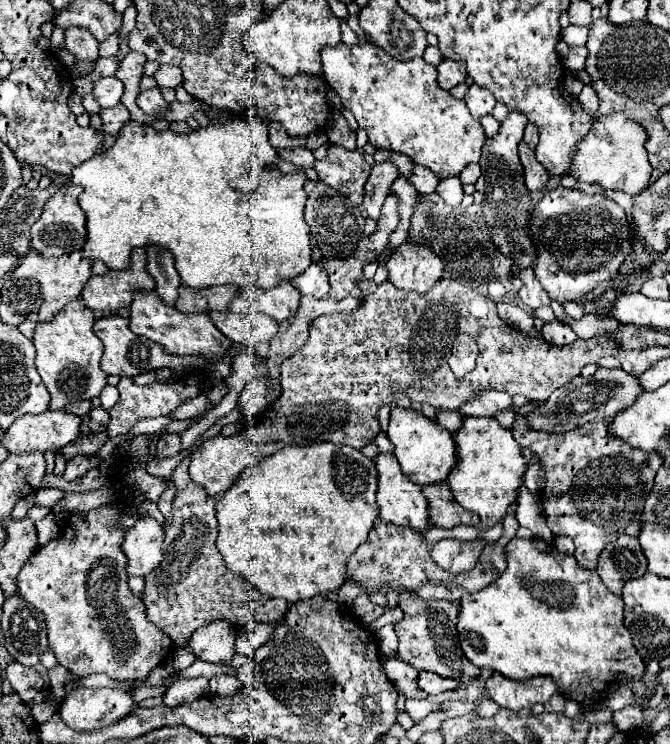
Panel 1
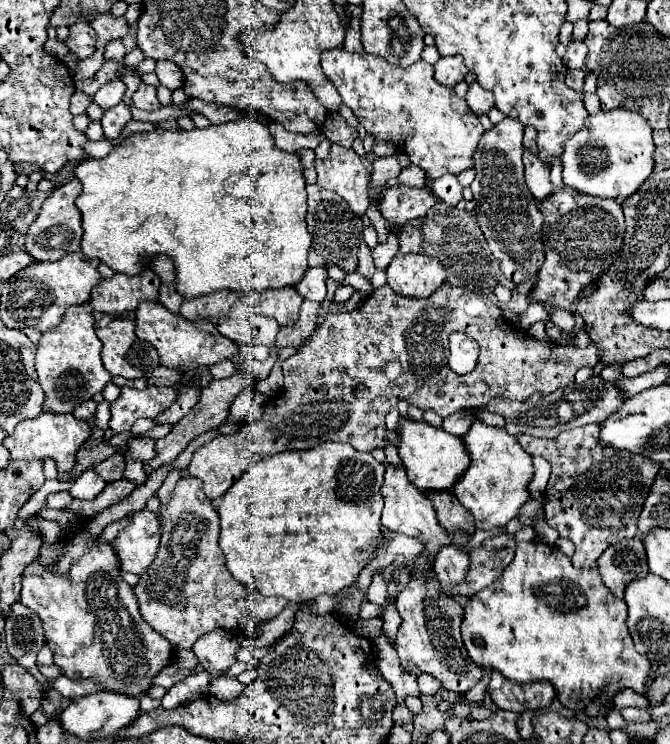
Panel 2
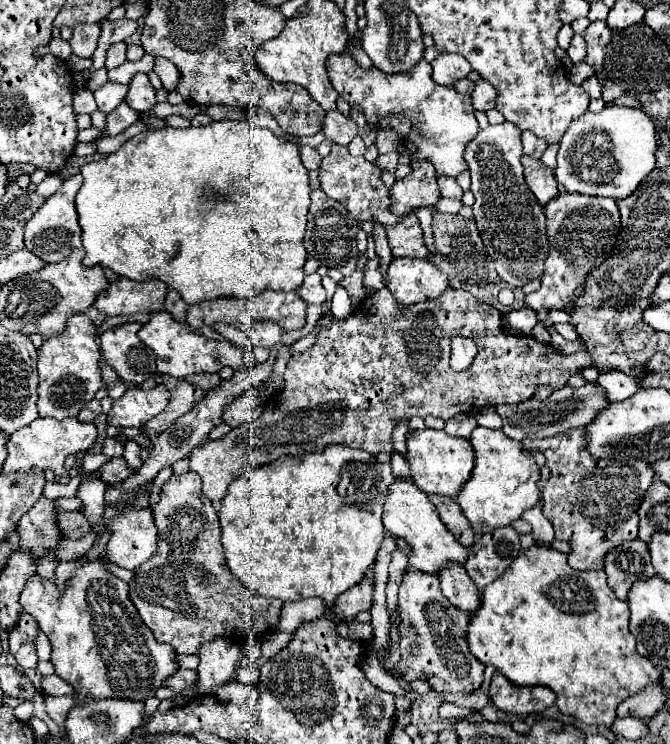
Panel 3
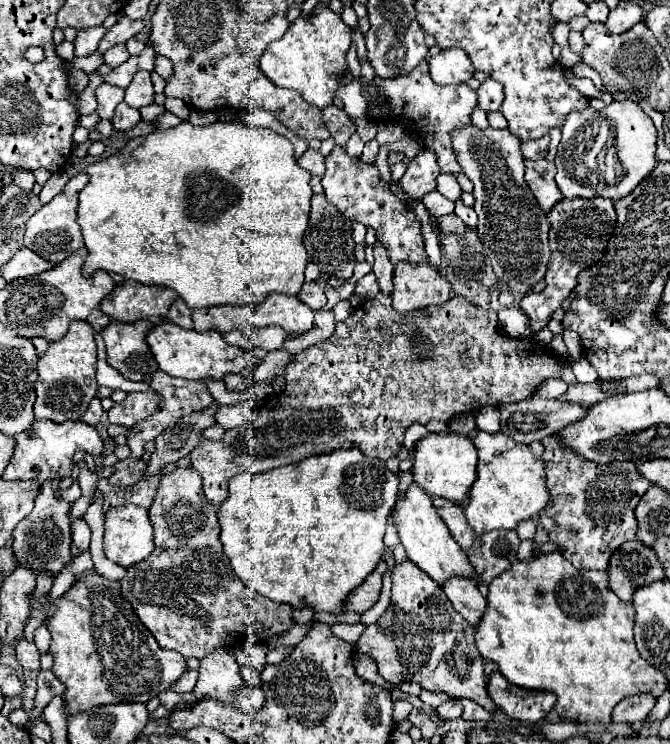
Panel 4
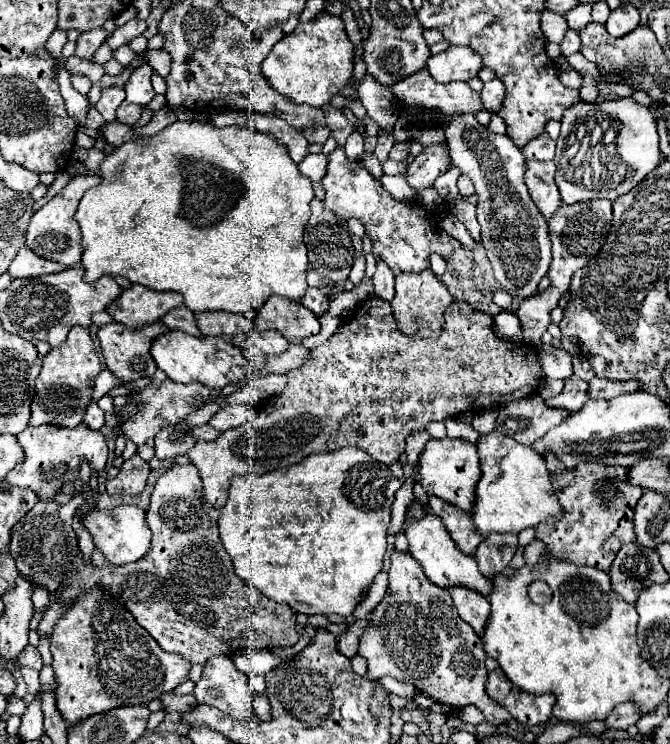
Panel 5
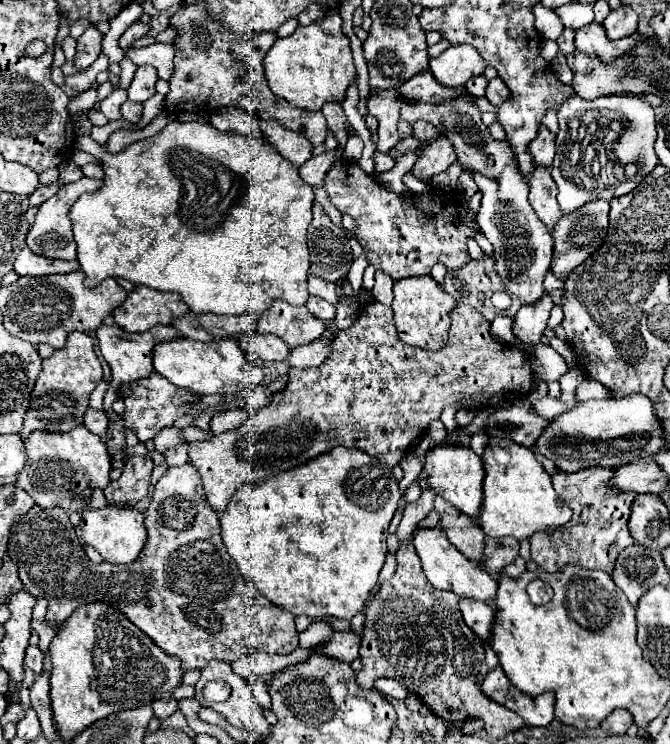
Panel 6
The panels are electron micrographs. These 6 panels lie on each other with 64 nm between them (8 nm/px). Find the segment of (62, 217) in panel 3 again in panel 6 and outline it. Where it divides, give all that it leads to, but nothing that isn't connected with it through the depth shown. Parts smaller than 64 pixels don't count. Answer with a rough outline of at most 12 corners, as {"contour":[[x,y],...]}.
{"contour":[[102,180],[62,186],[38,212],[26,244],[40,256],[76,260],[70,206]]}

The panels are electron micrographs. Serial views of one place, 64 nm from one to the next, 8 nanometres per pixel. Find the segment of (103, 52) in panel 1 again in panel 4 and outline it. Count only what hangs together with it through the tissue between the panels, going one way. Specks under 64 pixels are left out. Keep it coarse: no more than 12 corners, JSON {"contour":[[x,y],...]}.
{"contour":[[124,44],[112,46],[104,54],[110,68],[124,64],[130,54]]}

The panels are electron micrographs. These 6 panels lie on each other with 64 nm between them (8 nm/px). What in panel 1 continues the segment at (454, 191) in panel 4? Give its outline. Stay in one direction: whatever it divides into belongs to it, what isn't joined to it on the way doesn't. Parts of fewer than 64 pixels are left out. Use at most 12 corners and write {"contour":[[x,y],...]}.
{"contour":[[458,176],[442,178],[436,186],[440,198],[458,206],[462,182]]}

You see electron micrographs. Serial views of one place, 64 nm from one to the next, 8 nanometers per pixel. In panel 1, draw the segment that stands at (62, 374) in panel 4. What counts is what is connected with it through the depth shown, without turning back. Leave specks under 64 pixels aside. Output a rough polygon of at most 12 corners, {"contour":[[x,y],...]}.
{"contour":[[72,300],[34,332],[50,410],[106,386],[94,314]]}

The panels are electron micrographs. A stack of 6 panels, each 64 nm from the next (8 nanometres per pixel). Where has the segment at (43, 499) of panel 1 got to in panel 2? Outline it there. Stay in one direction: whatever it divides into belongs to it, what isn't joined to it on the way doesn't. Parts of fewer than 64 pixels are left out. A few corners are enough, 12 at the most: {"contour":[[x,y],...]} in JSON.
{"contour":[[68,492],[48,496],[48,508],[66,508],[72,498]]}

